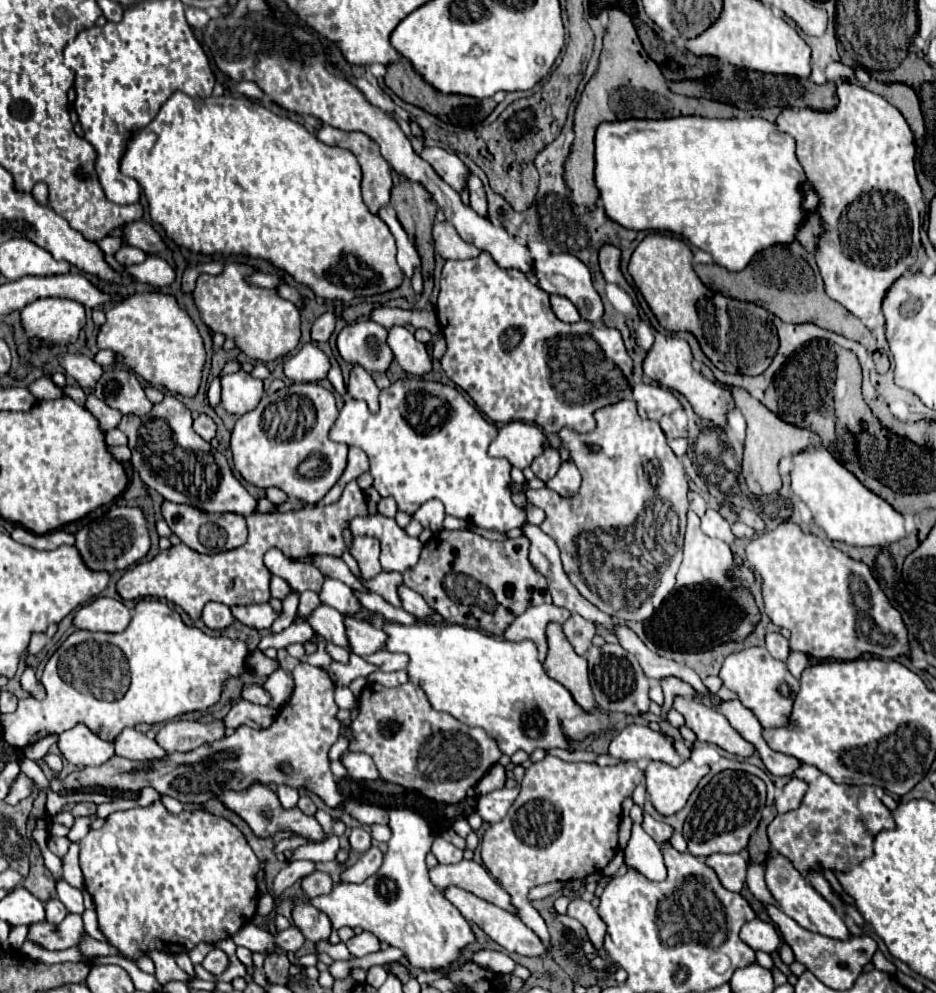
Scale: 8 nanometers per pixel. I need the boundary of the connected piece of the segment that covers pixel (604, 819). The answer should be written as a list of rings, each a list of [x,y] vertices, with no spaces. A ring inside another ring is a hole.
[[[553,755],[525,769],[521,789],[503,821],[483,835],[483,865],[511,895],[521,921],[535,931],[551,953],[551,935],[541,915],[529,905],[529,889],[553,881],[575,881],[603,871],[617,853],[621,803],[643,781],[637,763],[599,767],[595,763],[567,763]]]

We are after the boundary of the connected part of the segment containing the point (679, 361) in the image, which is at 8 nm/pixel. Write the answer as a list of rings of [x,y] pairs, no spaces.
[[[655,333],[655,343],[643,361],[643,373],[667,389],[679,391],[691,403],[691,407],[695,409],[695,413],[699,417],[709,419],[717,425],[725,425],[727,423],[725,413],[733,407],[733,399],[731,399],[729,391],[723,385],[715,385],[715,383],[707,381],[699,371],[693,369],[691,361],[693,361],[693,357],[691,357],[691,349],[689,349],[687,341],[683,341],[679,337]]]

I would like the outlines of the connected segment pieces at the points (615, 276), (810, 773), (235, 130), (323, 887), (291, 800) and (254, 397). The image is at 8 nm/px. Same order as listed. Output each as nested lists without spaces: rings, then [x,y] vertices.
[[[601,245],[599,249],[599,267],[601,267],[601,273],[605,277],[607,283],[619,283],[619,285],[625,285],[625,277],[621,273],[621,251],[615,247],[615,245]]]
[[[801,765],[793,775],[795,775],[797,779],[803,779],[805,783],[809,783],[809,781],[817,779],[817,777],[821,775],[821,771],[819,771],[817,767],[813,767],[813,765]]]
[[[181,91],[173,93],[167,103],[161,107],[157,117],[137,131],[133,139],[127,145],[127,151],[121,159],[121,173],[133,177],[145,191],[145,197],[149,201],[149,213],[155,223],[159,223],[167,237],[173,239],[179,247],[185,247],[193,253],[203,255],[237,255],[237,257],[251,257],[251,259],[263,259],[269,261],[273,267],[287,271],[297,283],[309,287],[317,297],[323,297],[327,301],[353,301],[355,297],[373,297],[379,293],[387,293],[397,289],[403,283],[403,271],[399,271],[399,265],[395,261],[397,245],[395,237],[389,231],[387,223],[373,215],[367,205],[361,199],[361,169],[357,167],[357,159],[353,159],[353,153],[329,147],[321,143],[313,133],[309,133],[301,123],[295,123],[287,117],[279,117],[265,109],[263,105],[249,101],[249,98],[238,95],[225,94],[221,97],[207,97],[207,99],[193,99]]]
[[[313,871],[311,875],[307,875],[303,879],[303,891],[307,897],[321,897],[321,895],[329,895],[329,891],[333,889],[333,881],[327,873],[323,871]]]
[[[279,787],[279,789],[277,789],[277,797],[279,797],[283,809],[293,809],[293,807],[297,805],[299,793],[297,793],[297,789],[293,789],[293,787]]]
[[[237,371],[237,373],[221,377],[221,405],[223,405],[223,409],[227,413],[245,415],[245,413],[249,413],[259,403],[261,397],[263,397],[263,381],[261,379],[253,379],[245,371]]]

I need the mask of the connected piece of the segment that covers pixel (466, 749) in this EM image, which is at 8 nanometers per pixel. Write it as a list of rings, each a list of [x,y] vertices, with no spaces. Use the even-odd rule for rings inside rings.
[[[369,683],[359,697],[359,715],[351,725],[353,739],[349,751],[367,753],[385,781],[397,783],[407,789],[417,789],[425,797],[445,803],[459,803],[467,789],[499,761],[501,751],[483,729],[463,725],[445,713],[445,745],[443,745],[443,713],[435,711],[425,697],[425,691],[415,683],[399,687],[383,687]],[[381,723],[393,725],[393,733],[385,733]],[[425,745],[425,765],[423,765]]]

